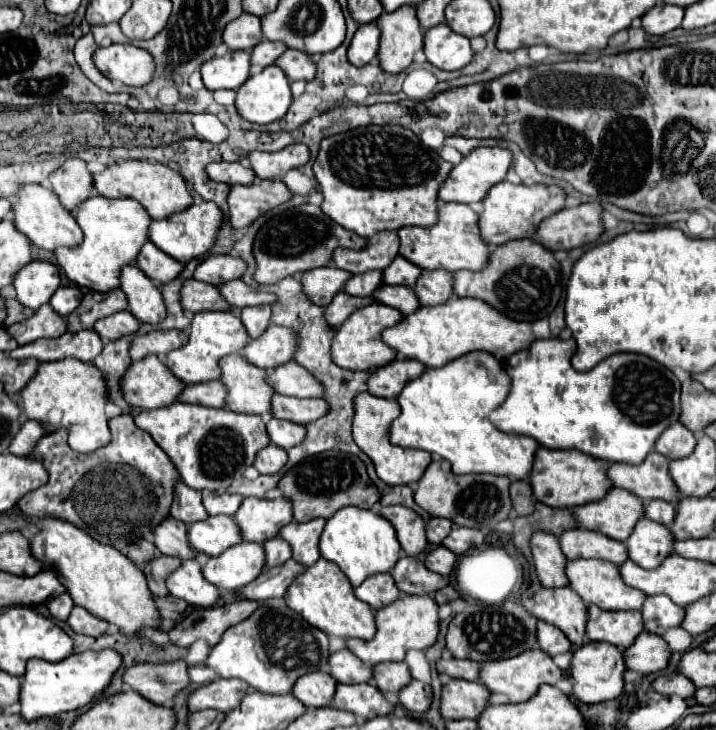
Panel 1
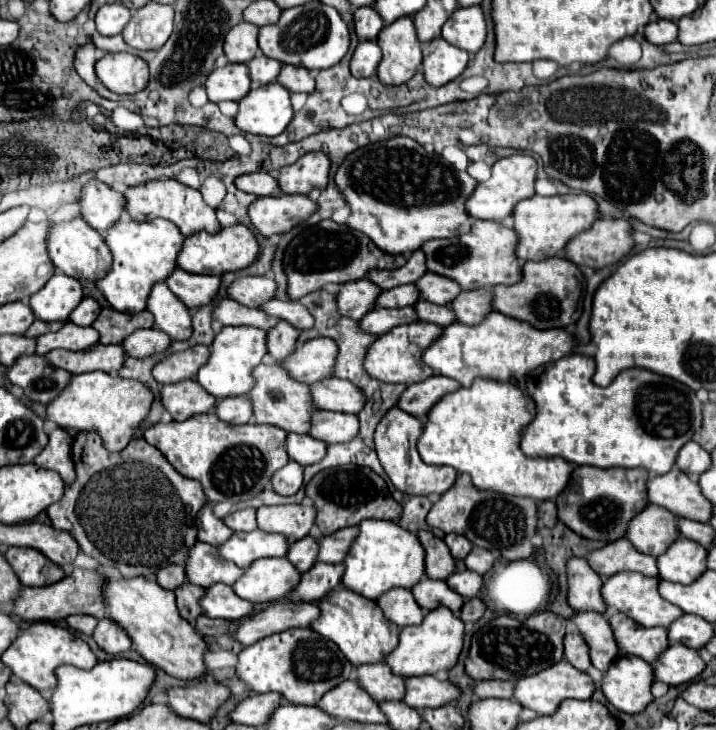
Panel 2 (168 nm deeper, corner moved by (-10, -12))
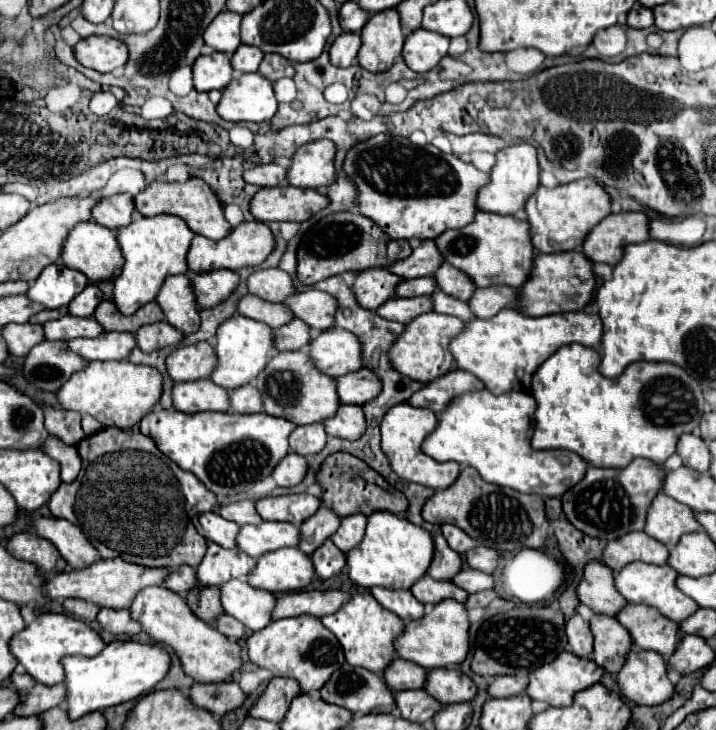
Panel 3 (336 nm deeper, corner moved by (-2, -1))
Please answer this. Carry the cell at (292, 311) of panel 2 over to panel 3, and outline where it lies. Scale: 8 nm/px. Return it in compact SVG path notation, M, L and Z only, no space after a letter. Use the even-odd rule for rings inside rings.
M306 291L306 293L296 293L286 299L286 303L298 319L308 323L312 329L318 331L328 331L334 327L334 315L338 309L338 301L324 291Z

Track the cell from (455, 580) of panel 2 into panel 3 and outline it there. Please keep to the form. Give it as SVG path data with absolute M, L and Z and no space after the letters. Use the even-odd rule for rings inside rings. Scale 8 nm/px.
M464 567L454 579L452 579L458 587L462 587L468 593L478 593L478 591L486 591L486 589L494 589L494 577L486 575L482 571Z

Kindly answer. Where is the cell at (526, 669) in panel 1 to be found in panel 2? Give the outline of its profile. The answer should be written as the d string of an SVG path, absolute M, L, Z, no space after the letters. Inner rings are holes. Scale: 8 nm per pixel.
M560 660L560 662L552 664L544 672L524 676L524 678L516 680L516 684L514 684L514 698L524 708L530 708L530 710L534 710L538 714L554 714L562 700L566 700L566 698L588 700L592 696L592 692L594 692L594 682L590 680L590 676L586 672L580 672L574 666L566 664L566 660Z

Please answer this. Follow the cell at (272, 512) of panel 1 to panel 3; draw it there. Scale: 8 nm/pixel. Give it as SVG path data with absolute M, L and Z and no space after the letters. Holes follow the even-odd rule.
M308 493L264 497L256 503L256 509L264 521L288 521L292 525L302 525L320 509L322 501Z

